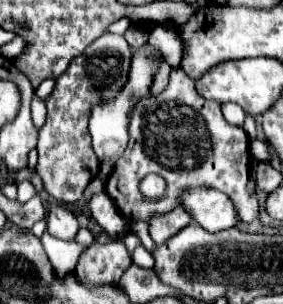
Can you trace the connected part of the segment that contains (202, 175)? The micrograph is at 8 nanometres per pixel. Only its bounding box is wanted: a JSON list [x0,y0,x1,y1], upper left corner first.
[105,68,259,224]

